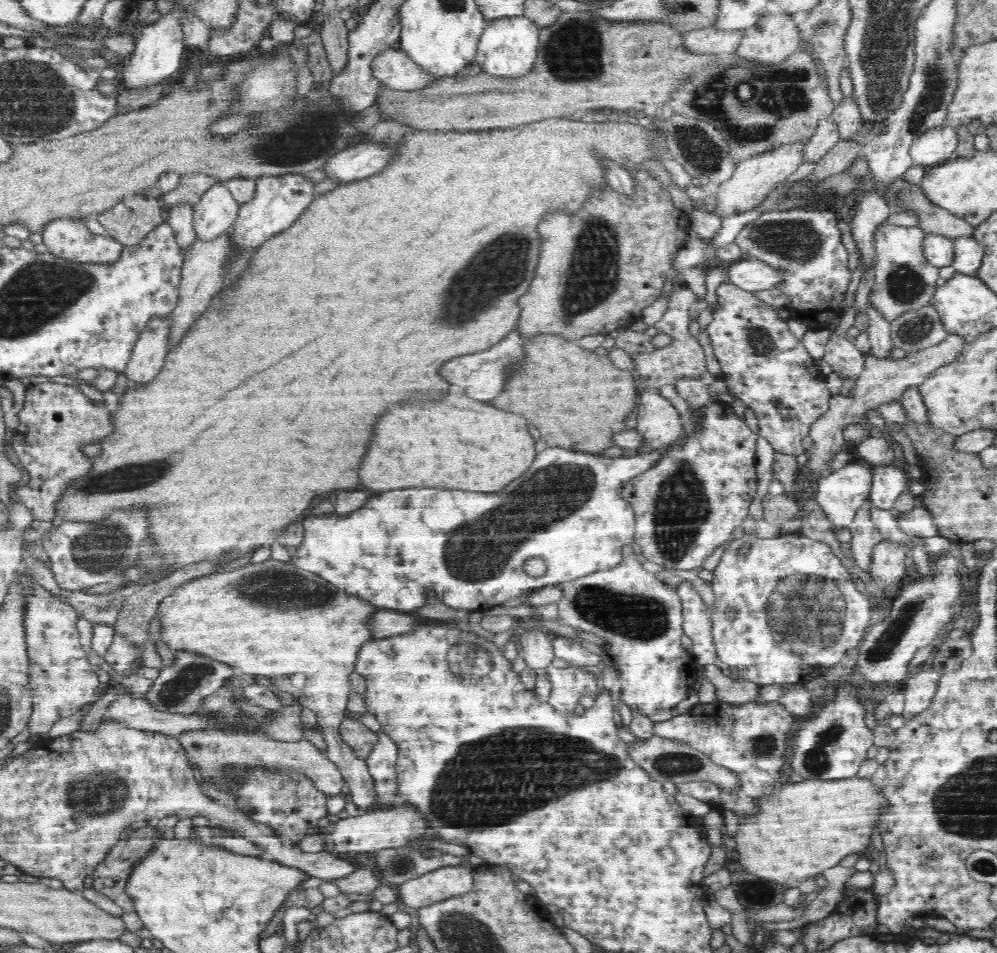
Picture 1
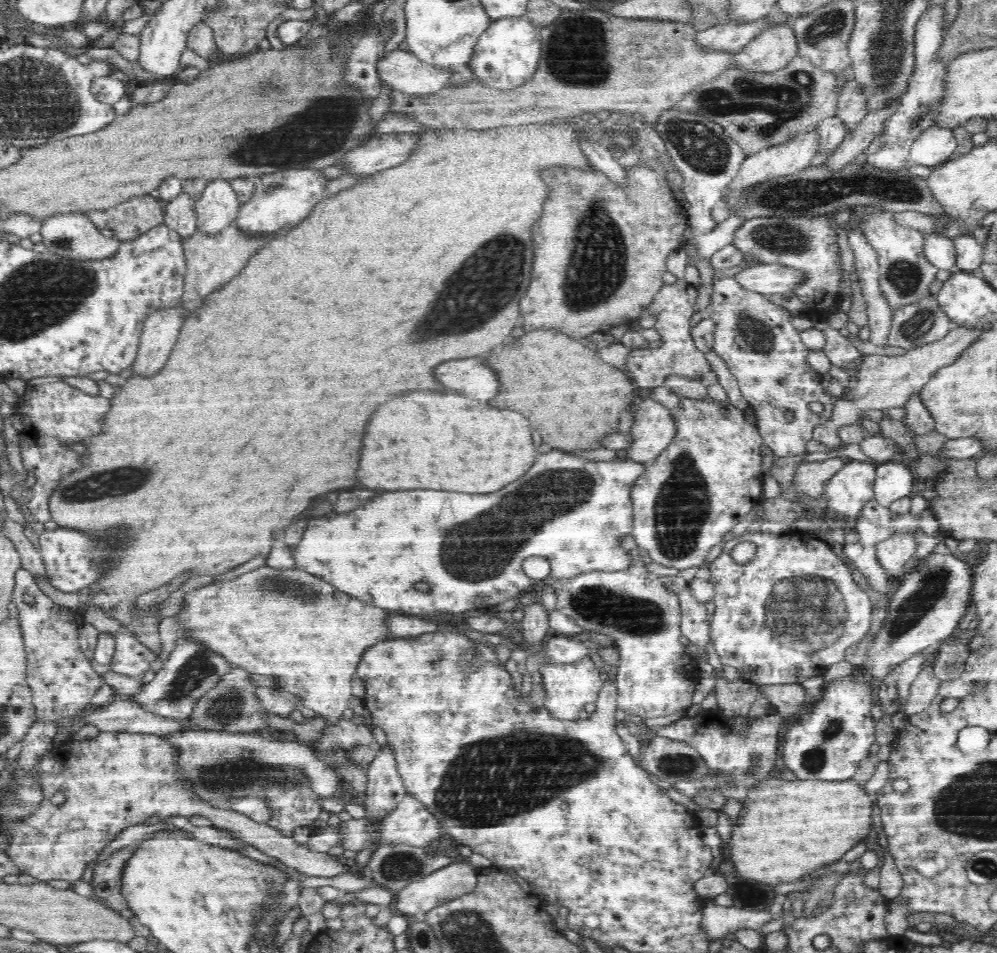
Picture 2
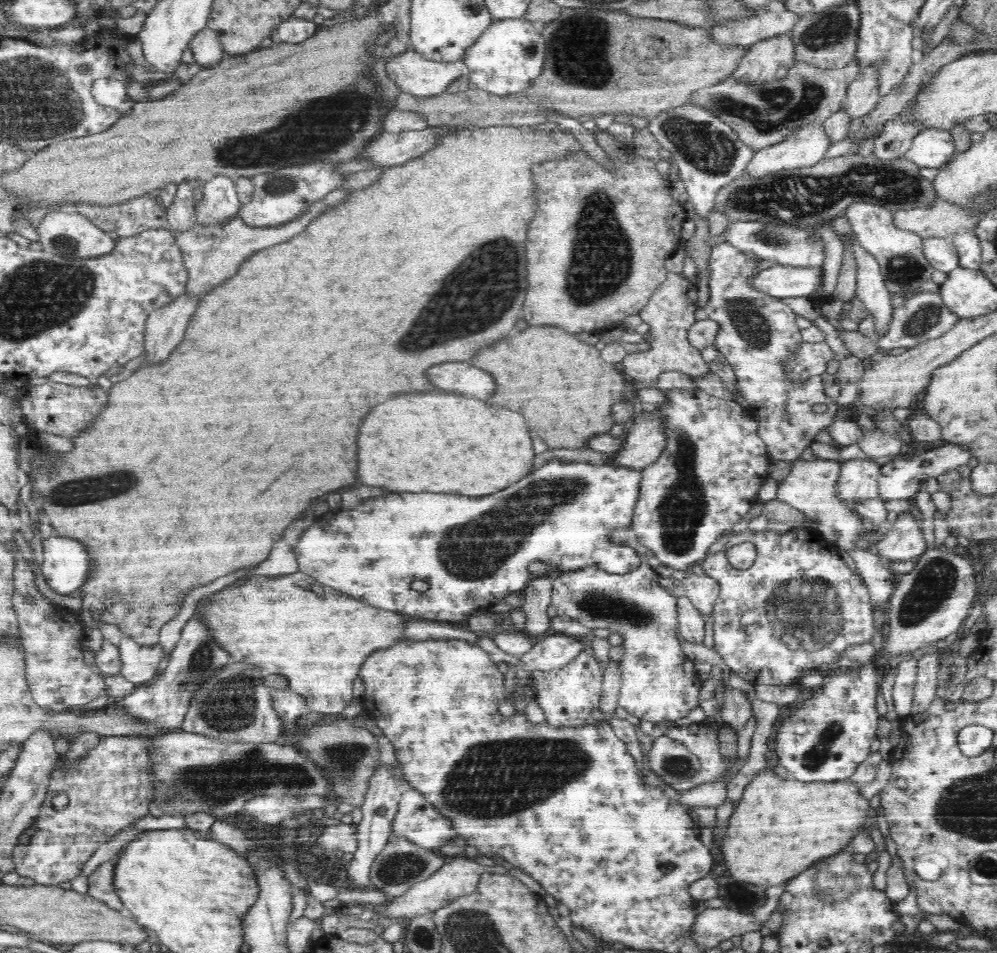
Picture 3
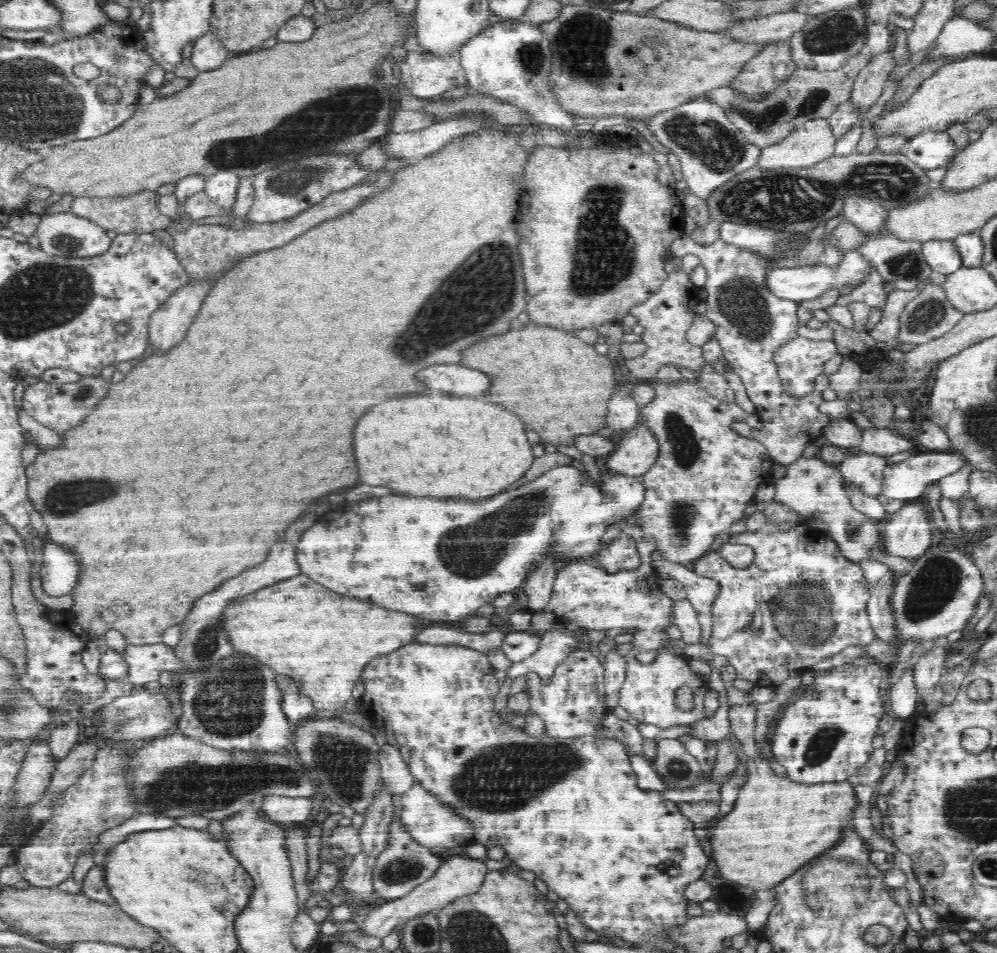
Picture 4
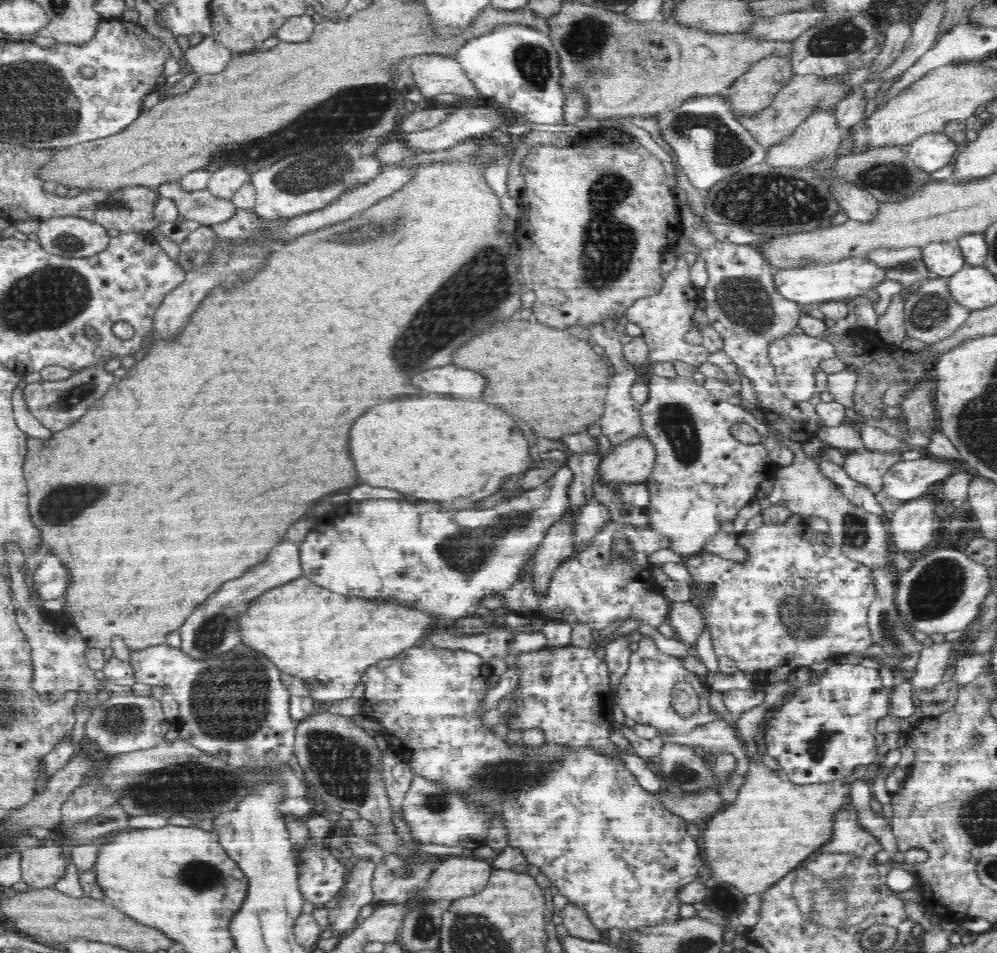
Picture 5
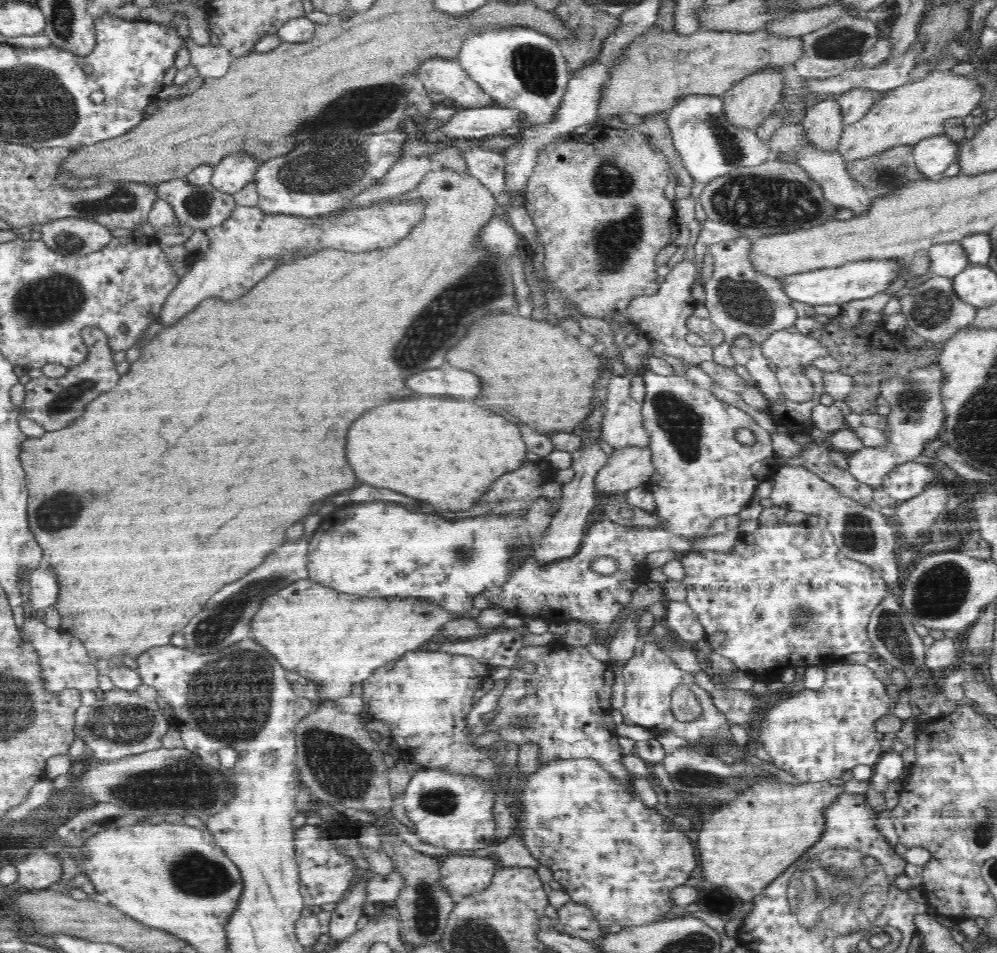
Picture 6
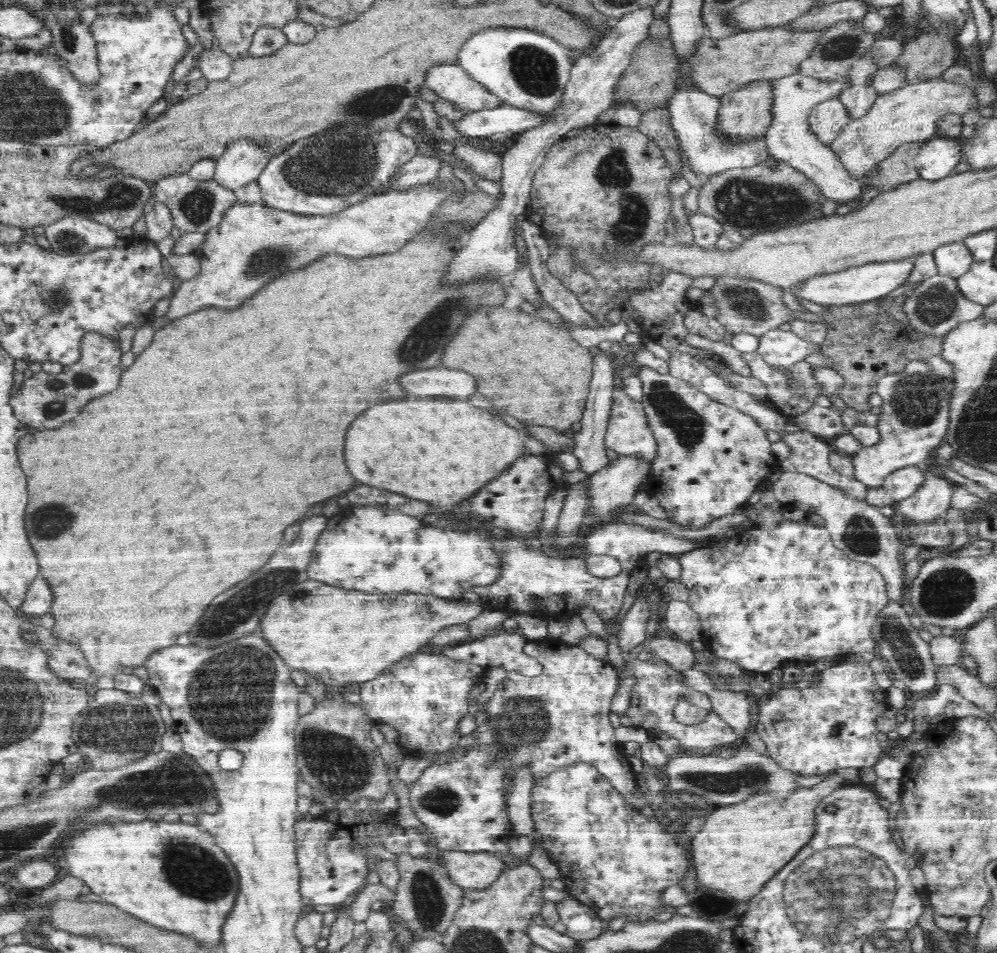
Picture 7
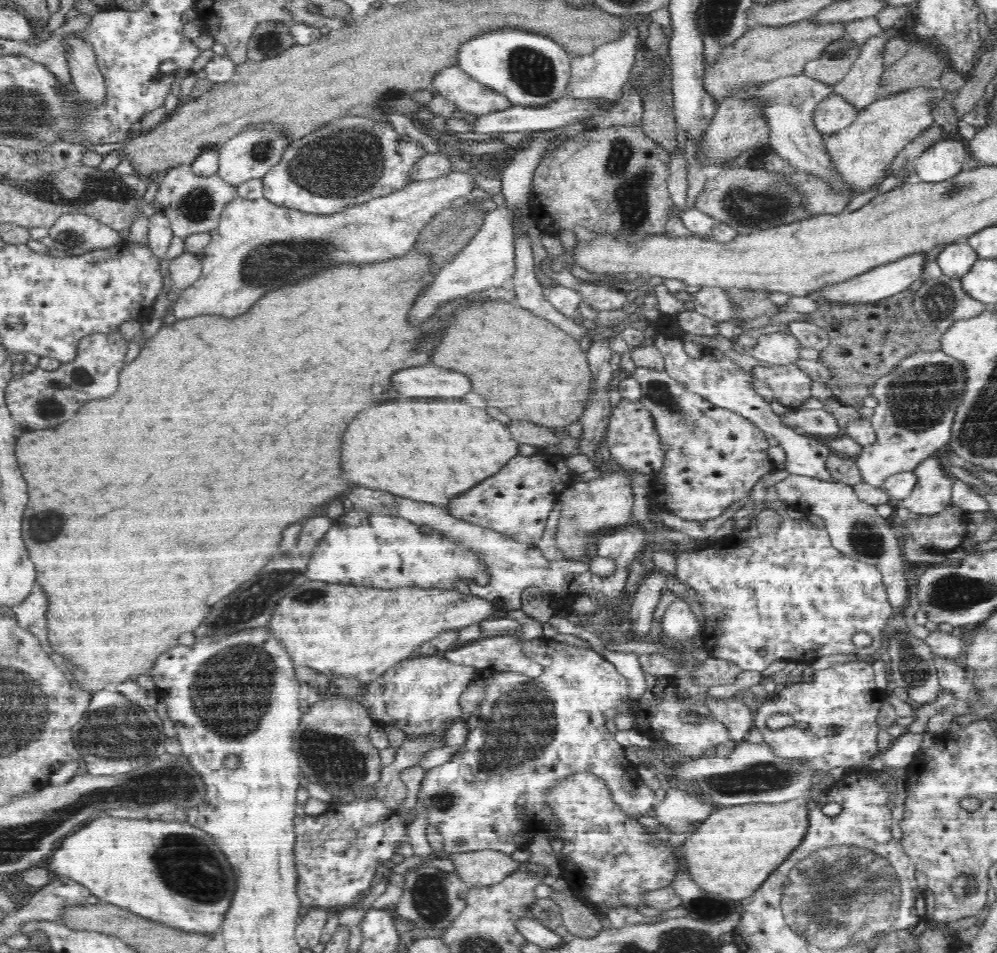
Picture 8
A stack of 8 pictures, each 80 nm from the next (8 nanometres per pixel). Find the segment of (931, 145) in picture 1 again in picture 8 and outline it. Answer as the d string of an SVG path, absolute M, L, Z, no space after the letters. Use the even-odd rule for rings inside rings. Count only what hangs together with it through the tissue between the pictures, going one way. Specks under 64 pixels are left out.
M945 138L927 148L913 163L913 169L917 180L942 182L965 169L968 160L968 152L962 142Z

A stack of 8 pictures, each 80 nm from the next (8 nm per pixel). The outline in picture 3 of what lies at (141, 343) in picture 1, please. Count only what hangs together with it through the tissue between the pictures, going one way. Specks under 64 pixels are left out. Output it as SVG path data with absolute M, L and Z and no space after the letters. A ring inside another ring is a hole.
M184 292L184 295L177 296L162 308L159 308L158 311L151 312L148 315L144 332L144 351L146 355L143 366L162 363L172 354L172 351L184 338L186 326L188 326L190 318L194 316L199 300L200 298L192 297Z

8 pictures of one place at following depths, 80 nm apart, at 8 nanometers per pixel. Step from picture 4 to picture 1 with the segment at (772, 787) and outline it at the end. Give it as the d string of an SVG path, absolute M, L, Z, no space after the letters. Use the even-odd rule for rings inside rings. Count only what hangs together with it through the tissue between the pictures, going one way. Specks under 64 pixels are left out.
M706 664L703 669L704 676L715 686L717 700L743 706L742 704L748 704L757 699L760 685L746 679L734 681L732 677L725 676L715 664ZM857 776L842 780L812 779L782 784L778 794L774 790L756 802L760 814L756 812L754 816L743 816L734 836L738 862L754 876L792 888L798 887L807 878L816 877L822 870L840 864L840 860L848 854L864 852L884 807L887 807L887 800L881 793L881 787L874 786L870 779Z

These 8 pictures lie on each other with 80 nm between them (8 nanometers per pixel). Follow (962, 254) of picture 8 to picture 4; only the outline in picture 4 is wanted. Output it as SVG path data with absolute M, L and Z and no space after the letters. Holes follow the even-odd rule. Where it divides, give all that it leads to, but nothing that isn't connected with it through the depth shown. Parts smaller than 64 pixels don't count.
M954 240L926 242L923 244L923 255L928 266L940 274L949 275L963 267Z

